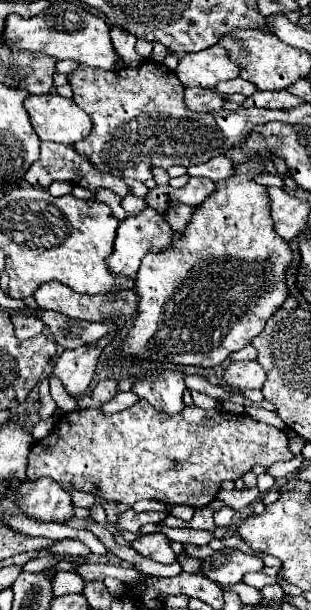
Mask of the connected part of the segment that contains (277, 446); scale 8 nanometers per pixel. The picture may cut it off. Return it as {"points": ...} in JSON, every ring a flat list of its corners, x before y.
{"points":[[139,399,139,403,133,407,113,415,105,415,99,409,75,409,65,413,53,431,33,445,27,467,27,481,51,477,65,491,81,491,123,505,133,505,141,499,155,499,161,503,179,503,201,509,215,499,221,481,235,481,243,477,253,465,269,467,277,461,293,459,287,441,289,439,283,431,259,423,249,415,205,411,195,405,185,407,177,415,165,415,153,409,145,399]]}

